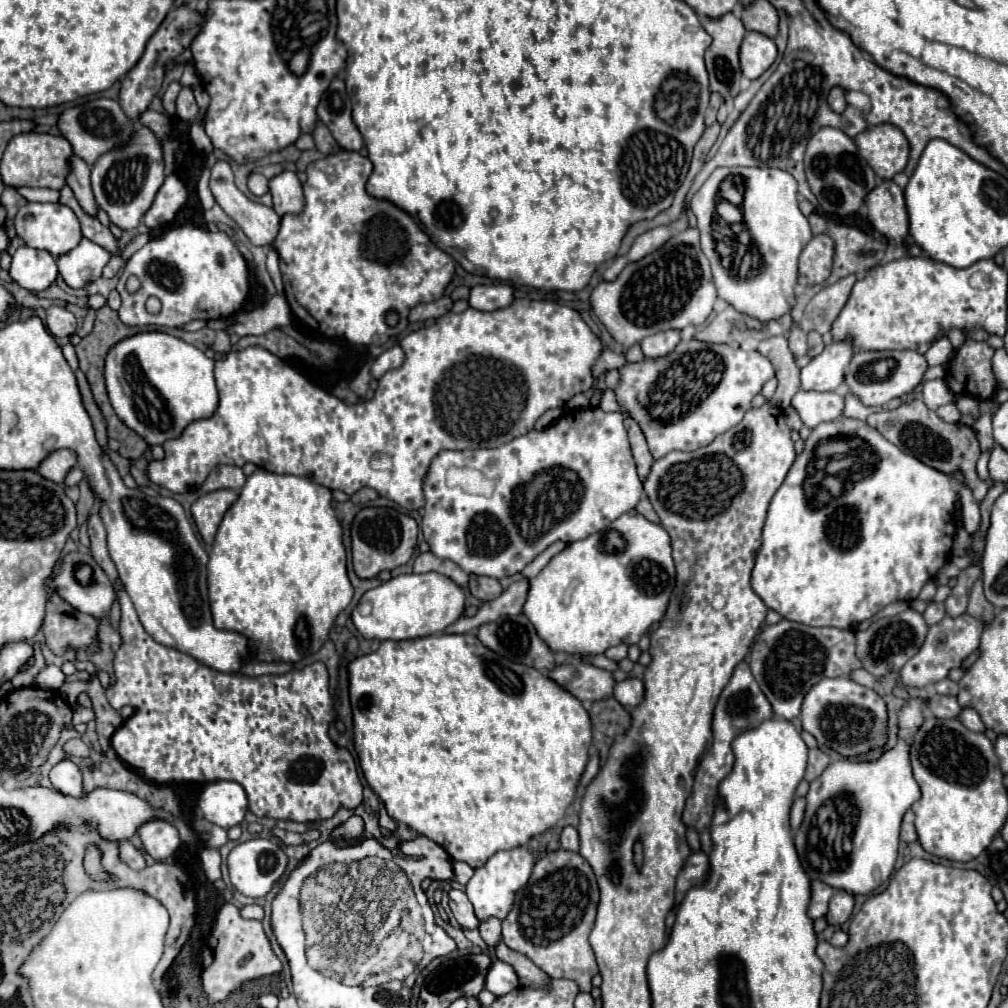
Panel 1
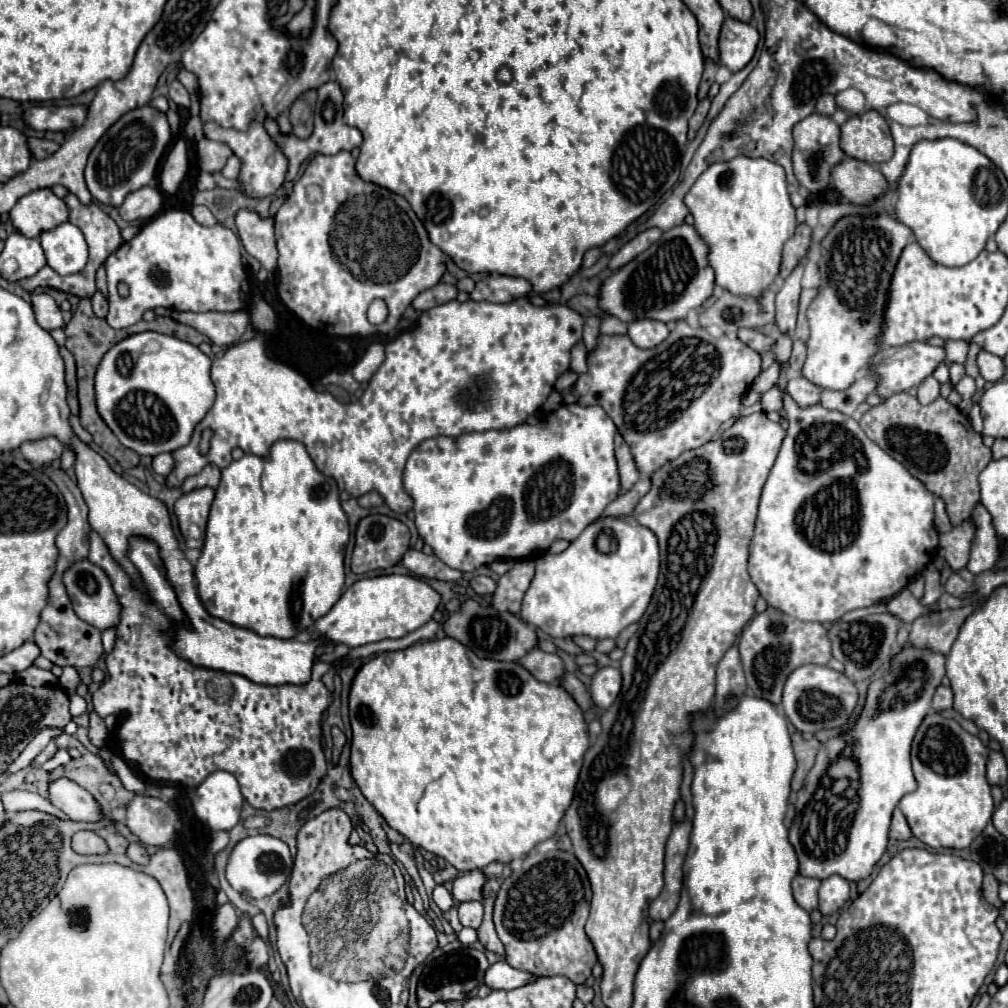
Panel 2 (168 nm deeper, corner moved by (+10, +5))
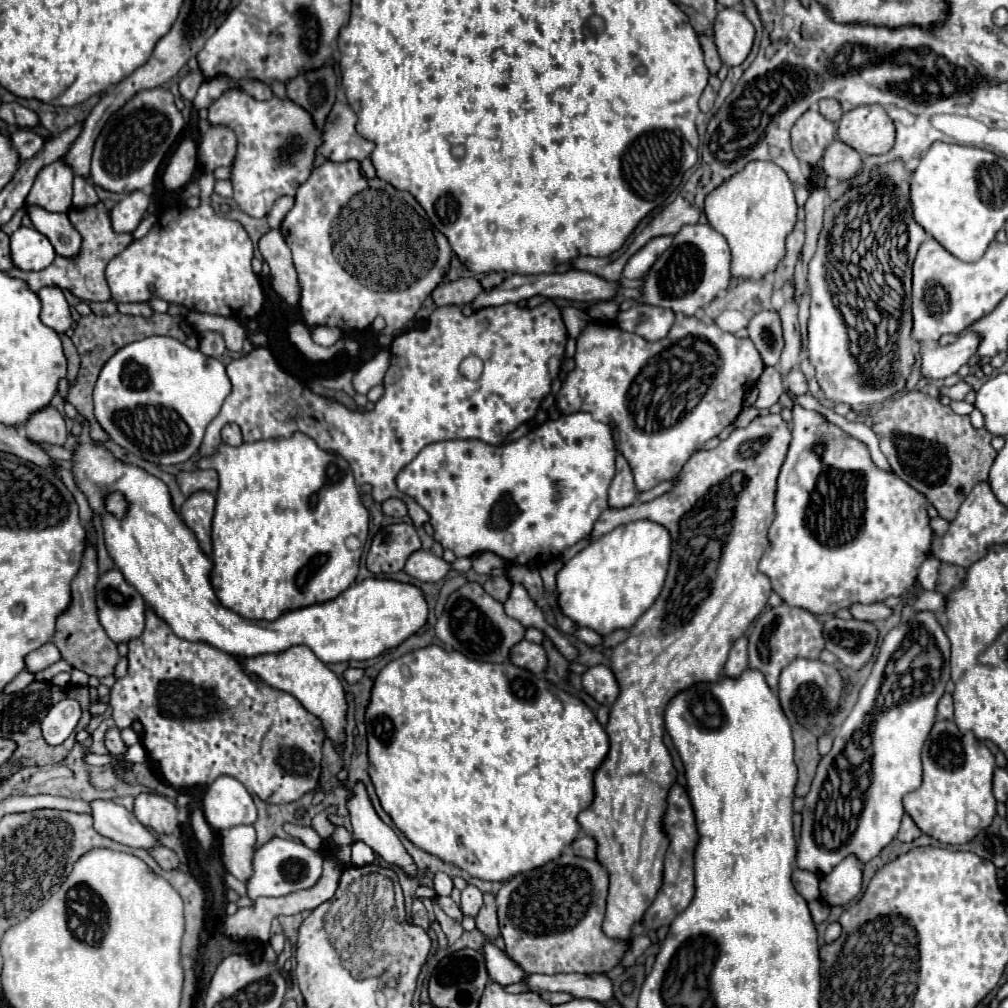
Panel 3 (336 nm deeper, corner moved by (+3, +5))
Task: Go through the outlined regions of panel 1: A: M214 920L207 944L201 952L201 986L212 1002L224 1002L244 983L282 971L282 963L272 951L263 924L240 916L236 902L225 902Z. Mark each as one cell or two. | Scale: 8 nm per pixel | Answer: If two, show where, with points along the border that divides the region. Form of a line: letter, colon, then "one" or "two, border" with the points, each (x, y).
A: one

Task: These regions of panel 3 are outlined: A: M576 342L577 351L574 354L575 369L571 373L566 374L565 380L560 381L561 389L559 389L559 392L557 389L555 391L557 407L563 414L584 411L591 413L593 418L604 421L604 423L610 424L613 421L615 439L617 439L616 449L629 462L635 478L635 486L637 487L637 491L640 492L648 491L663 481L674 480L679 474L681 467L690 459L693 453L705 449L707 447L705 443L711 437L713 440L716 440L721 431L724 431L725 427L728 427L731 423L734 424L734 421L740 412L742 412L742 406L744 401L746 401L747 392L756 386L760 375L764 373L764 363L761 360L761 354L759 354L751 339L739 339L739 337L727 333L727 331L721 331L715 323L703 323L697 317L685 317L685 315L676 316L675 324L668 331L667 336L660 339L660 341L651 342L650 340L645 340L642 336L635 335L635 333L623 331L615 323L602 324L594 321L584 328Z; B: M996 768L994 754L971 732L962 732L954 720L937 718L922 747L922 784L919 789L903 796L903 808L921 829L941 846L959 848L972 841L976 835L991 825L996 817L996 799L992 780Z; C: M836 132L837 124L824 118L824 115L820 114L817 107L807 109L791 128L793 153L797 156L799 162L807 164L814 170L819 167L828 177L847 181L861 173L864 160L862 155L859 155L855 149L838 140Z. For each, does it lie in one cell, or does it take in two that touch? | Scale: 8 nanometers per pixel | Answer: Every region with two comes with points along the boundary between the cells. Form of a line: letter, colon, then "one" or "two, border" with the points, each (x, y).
A: one
B: one
C: two, border (836, 138), (823, 151), (819, 166)

